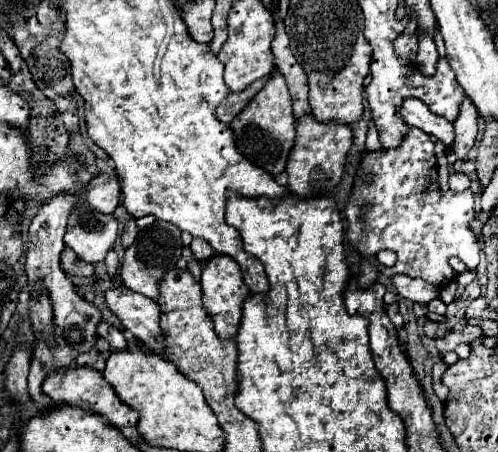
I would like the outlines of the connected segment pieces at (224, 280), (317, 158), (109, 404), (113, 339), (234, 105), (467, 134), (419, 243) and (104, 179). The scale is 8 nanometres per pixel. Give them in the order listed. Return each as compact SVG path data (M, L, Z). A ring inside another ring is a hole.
M213 254L201 274L201 290L203 290L203 308L207 310L207 314L211 316L213 324L215 324L215 332L221 340L225 338L235 338L239 322L241 322L241 306L243 300L249 296L249 290L243 282L239 264L223 254Z
M311 114L297 120L297 136L287 160L287 188L303 196L327 196L341 180L345 156L351 148L351 128L339 122L317 122Z
M63 368L63 370L53 370L45 382L43 382L43 392L53 400L53 402L67 402L71 406L79 406L85 410L93 410L101 416L105 416L115 428L125 428L125 426L135 426L139 420L139 414L129 408L127 404L119 402L115 390L111 384L101 376L101 372L93 368Z
M101 322L101 324L99 324L97 334L111 344L111 350L127 350L127 348L129 348L123 332L117 330L117 328L113 328L113 326L109 326L107 322Z
M261 78L261 80L255 80L251 86L247 86L247 90L241 90L239 94L229 94L229 96L217 106L215 116L217 116L221 122L229 124L229 122L249 104L249 100L255 96L255 90L261 90L261 88L265 86L265 82L267 82L267 78Z
M465 98L465 102L459 106L459 116L457 120L453 122L455 124L455 144L453 144L453 150L455 150L455 156L457 158L465 158L467 152L475 146L475 140L477 140L477 108L473 106L473 102L469 98Z
M409 128L401 146L367 152L361 160L353 192L345 206L345 218L349 224L347 238L363 256L379 266L381 274L407 274L435 286L447 286L455 276L449 266L451 256L457 256L465 266L469 266L469 270L477 268L479 246L469 228L475 218L473 192L463 190L455 194L449 190L447 194L441 194L437 176L433 142L419 128ZM367 174L373 174L371 182L363 180ZM383 248L397 254L397 264L393 268L377 262L375 254Z
M115 172L99 174L89 184L87 202L91 204L93 210L97 210L101 214L111 214L119 206L119 202L121 202L119 198L121 198L121 180Z

